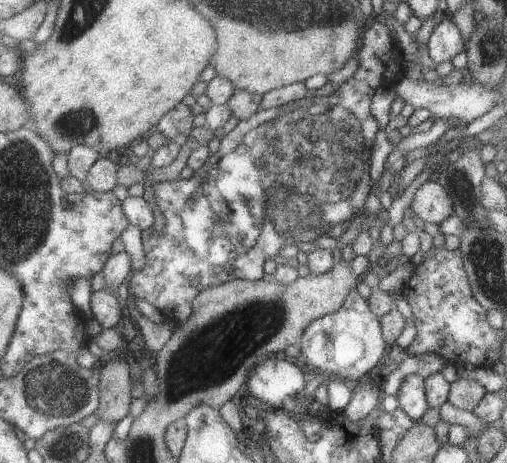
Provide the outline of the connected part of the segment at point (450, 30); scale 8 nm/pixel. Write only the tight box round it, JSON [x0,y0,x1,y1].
[427,19,464,68]

